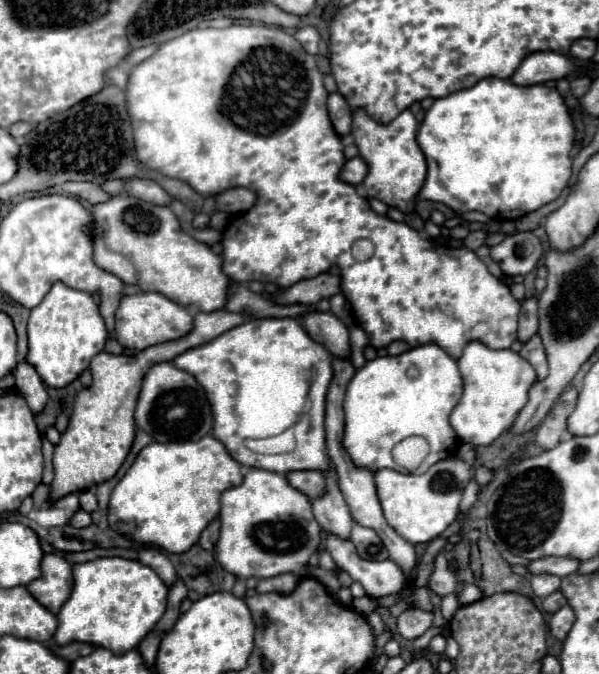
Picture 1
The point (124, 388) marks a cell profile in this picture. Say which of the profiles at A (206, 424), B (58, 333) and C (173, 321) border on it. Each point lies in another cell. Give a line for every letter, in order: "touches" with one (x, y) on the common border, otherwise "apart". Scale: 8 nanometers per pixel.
A: touches (139, 390)
B: touches (93, 357)
C: touches (171, 339)

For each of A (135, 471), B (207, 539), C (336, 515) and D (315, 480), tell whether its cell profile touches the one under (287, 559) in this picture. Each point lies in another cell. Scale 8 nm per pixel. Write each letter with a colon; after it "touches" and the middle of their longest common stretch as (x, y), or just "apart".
A: touches (223, 491)
B: touches (219, 533)
C: touches (314, 517)
D: touches (296, 489)

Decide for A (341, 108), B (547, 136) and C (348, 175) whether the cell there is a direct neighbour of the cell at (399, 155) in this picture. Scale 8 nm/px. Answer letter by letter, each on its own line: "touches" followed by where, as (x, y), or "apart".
A: touches (351, 123)
B: touches (423, 156)
C: touches (366, 167)

